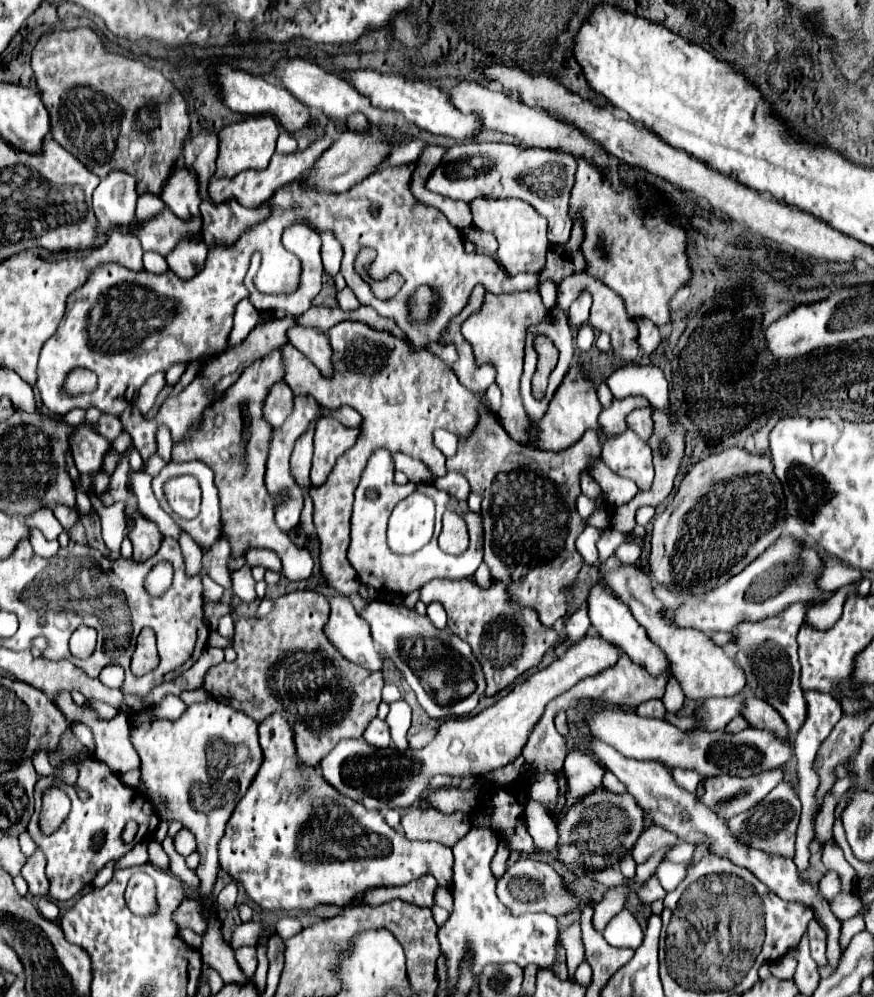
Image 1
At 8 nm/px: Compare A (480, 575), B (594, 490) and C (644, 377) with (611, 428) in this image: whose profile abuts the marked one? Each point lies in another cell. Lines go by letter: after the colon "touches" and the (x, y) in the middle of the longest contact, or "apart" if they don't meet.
A: touches (487, 568)
B: touches (580, 481)
C: touches (634, 395)

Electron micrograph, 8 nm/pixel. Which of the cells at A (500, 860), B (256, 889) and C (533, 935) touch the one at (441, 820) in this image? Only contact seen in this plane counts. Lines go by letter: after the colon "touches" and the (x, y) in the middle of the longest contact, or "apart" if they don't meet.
A: apart
B: touches (404, 834)
C: touches (465, 834)

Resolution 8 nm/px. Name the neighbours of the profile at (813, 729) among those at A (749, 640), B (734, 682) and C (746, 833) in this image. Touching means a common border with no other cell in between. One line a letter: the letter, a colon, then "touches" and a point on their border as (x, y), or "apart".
A: touches (806, 712)
B: apart
C: touches (799, 820)

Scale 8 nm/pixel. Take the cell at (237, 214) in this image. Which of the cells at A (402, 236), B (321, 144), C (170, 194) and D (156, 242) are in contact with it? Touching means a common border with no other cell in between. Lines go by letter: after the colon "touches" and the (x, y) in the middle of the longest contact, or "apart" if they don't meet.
A: touches (245, 229)
B: touches (239, 202)
C: touches (199, 207)
D: touches (200, 226)

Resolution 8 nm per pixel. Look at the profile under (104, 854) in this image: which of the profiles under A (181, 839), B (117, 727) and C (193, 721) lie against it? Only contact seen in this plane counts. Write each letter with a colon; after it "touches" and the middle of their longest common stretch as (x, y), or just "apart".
A: apart
B: touches (106, 764)
C: touches (152, 805)

